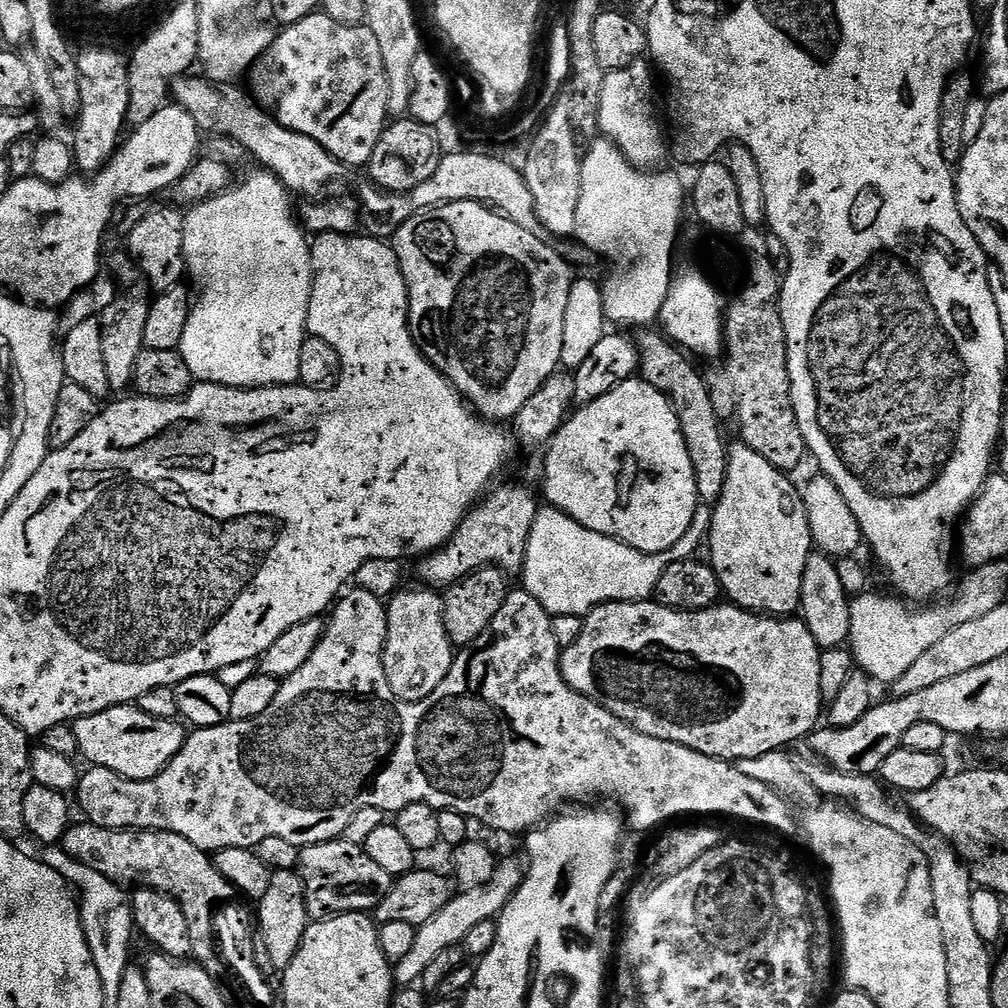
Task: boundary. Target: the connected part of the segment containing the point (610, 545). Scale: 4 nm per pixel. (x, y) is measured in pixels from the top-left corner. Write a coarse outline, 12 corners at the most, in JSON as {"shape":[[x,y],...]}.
{"shape":[[544,506],[522,588],[552,616],[647,600],[662,570],[693,559],[697,519],[646,554]]}

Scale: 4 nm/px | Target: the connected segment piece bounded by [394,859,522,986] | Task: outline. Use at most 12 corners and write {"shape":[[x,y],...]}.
{"shape":[[501,859],[486,886],[457,891],[417,927],[395,983],[423,981],[442,950],[463,945],[515,896],[521,861]]}

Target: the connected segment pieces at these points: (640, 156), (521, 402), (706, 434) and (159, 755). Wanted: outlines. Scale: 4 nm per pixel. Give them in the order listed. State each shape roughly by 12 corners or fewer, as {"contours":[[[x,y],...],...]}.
{"contours":[[[638,59],[608,72],[600,131],[635,168],[670,152]],[[478,202],[394,237],[421,354],[489,422],[561,367],[573,277]],[[656,330],[639,375],[676,409],[699,503],[722,498],[729,445],[707,379]],[[119,704],[72,724],[89,765],[149,780],[182,750],[176,720]]]}

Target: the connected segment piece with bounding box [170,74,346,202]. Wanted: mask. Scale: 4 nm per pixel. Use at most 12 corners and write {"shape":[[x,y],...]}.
{"shape":[[185,74],[170,96],[289,193],[316,202],[343,172],[314,138],[240,88]]}

